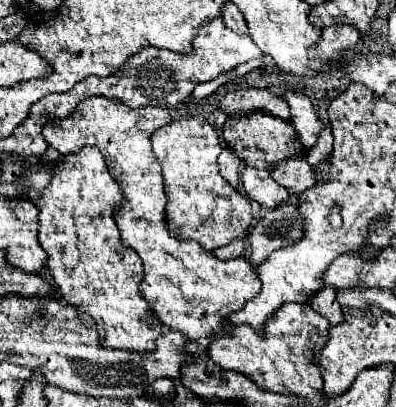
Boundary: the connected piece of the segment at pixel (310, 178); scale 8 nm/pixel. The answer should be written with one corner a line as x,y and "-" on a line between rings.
302,156
302,158
294,158
294,160
290,158
288,162
280,162
280,166
276,166
272,170
272,178
280,186
292,190
294,196
300,196
304,190
308,190
308,188
314,186
316,172
306,162
306,158

